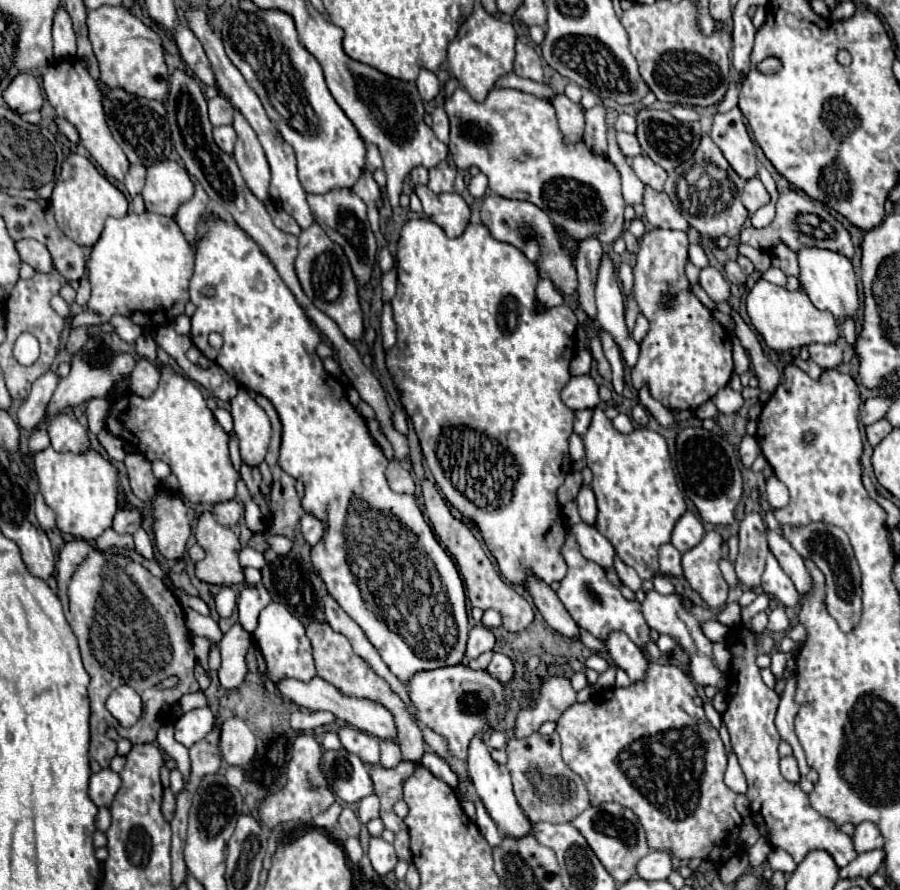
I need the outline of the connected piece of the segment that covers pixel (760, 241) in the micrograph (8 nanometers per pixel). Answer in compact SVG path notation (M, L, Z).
M785 191L779 195L777 215L769 227L765 227L765 229L745 227L741 231L741 243L747 243L755 249L769 251L777 241L785 241L793 251L797 251L801 247L821 247L821 249L841 253L847 259L853 257L853 241L851 241L849 231L829 213L829 209L821 201L809 199L801 191Z

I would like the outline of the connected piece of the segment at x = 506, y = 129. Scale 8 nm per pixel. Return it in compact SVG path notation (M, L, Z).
M457 87L453 95L445 99L445 111L451 121L449 151L453 163L459 169L479 167L489 177L489 189L495 195L529 201L545 209L553 225L561 227L575 241L595 237L601 243L611 243L623 233L625 201L621 195L619 171L611 161L607 161L607 157L593 153L585 145L585 141L565 143L551 101L517 89L491 89L487 93L487 99L483 103L477 103L463 87Z

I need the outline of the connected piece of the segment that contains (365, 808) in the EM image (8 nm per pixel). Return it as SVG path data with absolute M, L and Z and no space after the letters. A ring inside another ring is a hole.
M375 793L363 797L363 799L359 801L359 811L357 811L357 813L359 813L361 823L369 823L371 819L379 817L379 797L377 797Z

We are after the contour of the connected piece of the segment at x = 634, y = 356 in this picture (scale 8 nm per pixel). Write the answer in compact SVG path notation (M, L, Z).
M607 255L605 261L601 261L595 295L597 295L597 311L599 311L597 323L603 327L603 331L607 331L613 337L613 341L619 347L621 359L629 369L633 369L639 359L639 345L627 331L621 287L615 275L615 267Z

